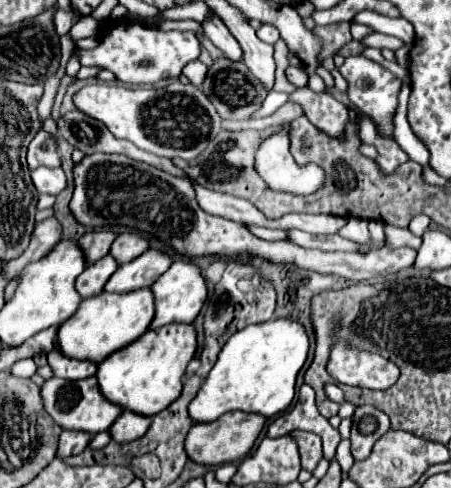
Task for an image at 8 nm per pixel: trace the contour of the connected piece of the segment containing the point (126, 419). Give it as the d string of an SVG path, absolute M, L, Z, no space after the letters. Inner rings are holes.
M124 410L120 414L120 418L112 424L110 434L112 434L112 440L116 440L116 442L132 442L132 440L138 440L140 436L144 436L148 432L150 424L152 424L150 416L138 416L136 412Z

